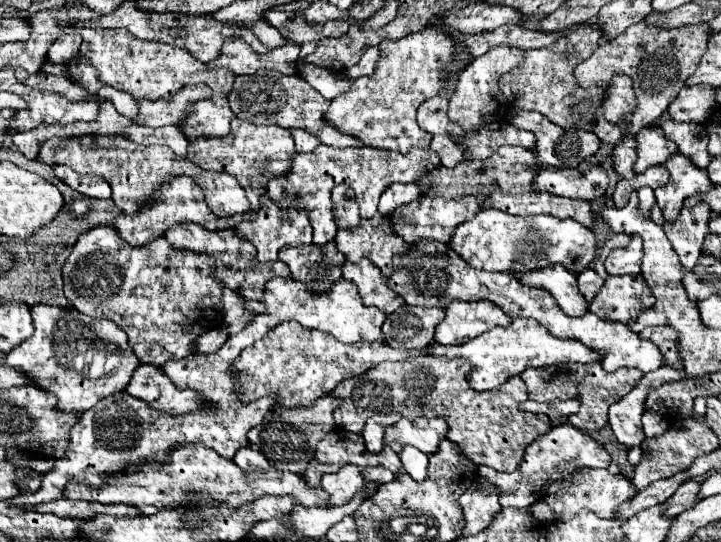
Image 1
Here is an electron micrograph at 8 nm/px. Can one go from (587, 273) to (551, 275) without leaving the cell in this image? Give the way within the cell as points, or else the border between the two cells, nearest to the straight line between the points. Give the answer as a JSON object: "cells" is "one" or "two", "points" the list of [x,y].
{"cells":"two","points":[[577,275],[577,283],[580,294],[582,294],[584,300],[586,300],[586,302],[589,305]]}

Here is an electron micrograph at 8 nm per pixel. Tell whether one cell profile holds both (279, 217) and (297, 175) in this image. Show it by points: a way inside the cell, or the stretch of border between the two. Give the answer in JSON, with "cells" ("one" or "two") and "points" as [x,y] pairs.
{"cells":"two","points":[[265,192],[275,203],[284,208],[298,207],[306,210],[307,215],[310,217],[311,227],[313,228],[312,243]]}

